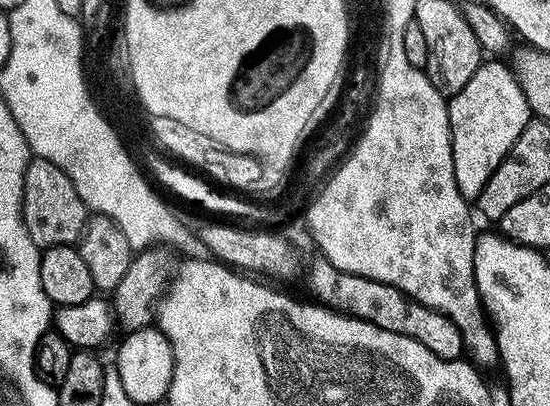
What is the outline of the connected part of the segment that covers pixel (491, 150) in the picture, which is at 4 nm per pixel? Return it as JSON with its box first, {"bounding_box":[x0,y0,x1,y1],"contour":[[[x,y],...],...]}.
{"bounding_box":[447,60,531,203],"contour":[[[482,60],[481,66],[475,71],[475,75],[471,75],[470,81],[463,86],[463,91],[459,91],[447,101],[455,183],[461,194],[464,195],[465,200],[470,203],[476,202],[477,197],[483,191],[483,187],[487,187],[487,179],[491,179],[495,167],[499,167],[499,163],[503,163],[503,159],[511,151],[515,139],[519,139],[519,135],[523,135],[523,127],[527,127],[527,123],[531,120],[527,95],[519,87],[512,68],[506,62],[504,65],[501,61],[504,60]]]}

